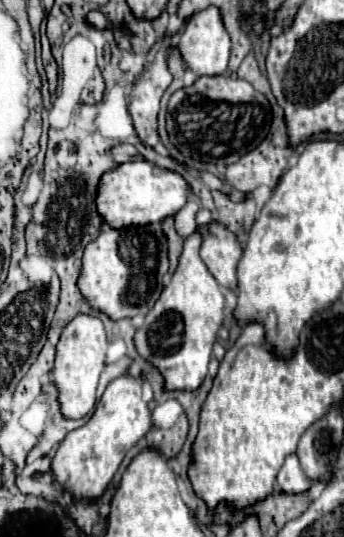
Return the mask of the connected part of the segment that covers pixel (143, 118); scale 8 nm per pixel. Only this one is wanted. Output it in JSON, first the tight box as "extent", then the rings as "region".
{"extent":[128,38,172,146],"region":[[[166,38],[156,48],[156,62],[146,64],[142,74],[138,76],[138,80],[132,84],[132,100],[128,104],[128,110],[132,116],[132,124],[136,128],[136,134],[148,146],[158,144],[156,116],[160,110],[160,98],[172,82],[172,76],[166,66],[168,48],[170,46],[168,46],[168,38]]]}

